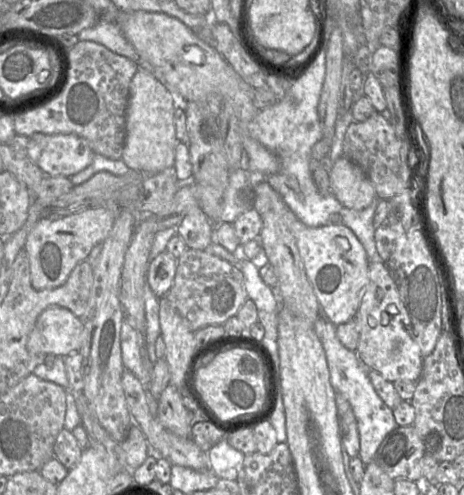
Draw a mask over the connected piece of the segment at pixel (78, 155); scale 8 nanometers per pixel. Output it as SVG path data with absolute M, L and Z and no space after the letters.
M33 134L26 154L46 176L67 178L88 167L95 156L87 141L74 134Z

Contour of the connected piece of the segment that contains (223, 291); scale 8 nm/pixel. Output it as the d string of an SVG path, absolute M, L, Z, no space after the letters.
M190 248L177 258L173 285L165 297L193 332L209 325L223 325L237 314L248 298L244 275L238 265L233 265L206 250Z

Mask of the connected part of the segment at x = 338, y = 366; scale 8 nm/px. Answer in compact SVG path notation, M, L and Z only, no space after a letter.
M323 314L315 321L314 329L325 351L330 380L336 393L341 393L350 403L357 421L360 438L358 457L366 466L375 460L376 452L384 438L399 427L389 408L376 393L365 367L355 351L347 349L336 335L336 326Z

